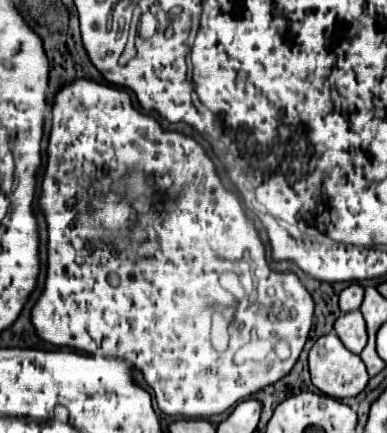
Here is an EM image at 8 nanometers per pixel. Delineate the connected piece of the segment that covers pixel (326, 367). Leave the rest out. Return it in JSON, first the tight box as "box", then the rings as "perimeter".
{"box":[308,333,370,399],"perimeter":[[[328,333],[324,337],[320,337],[308,357],[308,365],[310,365],[310,377],[312,377],[312,385],[318,387],[324,395],[330,395],[334,399],[346,399],[346,397],[356,397],[370,381],[370,375],[366,373],[366,367],[362,363],[362,359],[358,355],[354,355],[352,351],[348,351],[342,341],[336,337],[336,333]]]}

